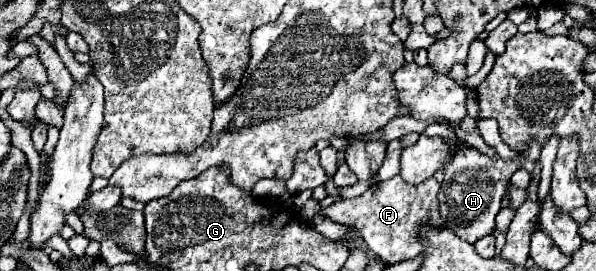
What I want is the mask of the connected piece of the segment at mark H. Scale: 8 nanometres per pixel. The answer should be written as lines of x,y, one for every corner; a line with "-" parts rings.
462,146
462,150
454,150
452,160
444,164
444,182
438,194
440,216
444,218
446,228
470,244
474,244
486,234
492,234
494,218
502,208
506,186
510,184
512,174
520,168
522,164
518,160
490,158
470,146

